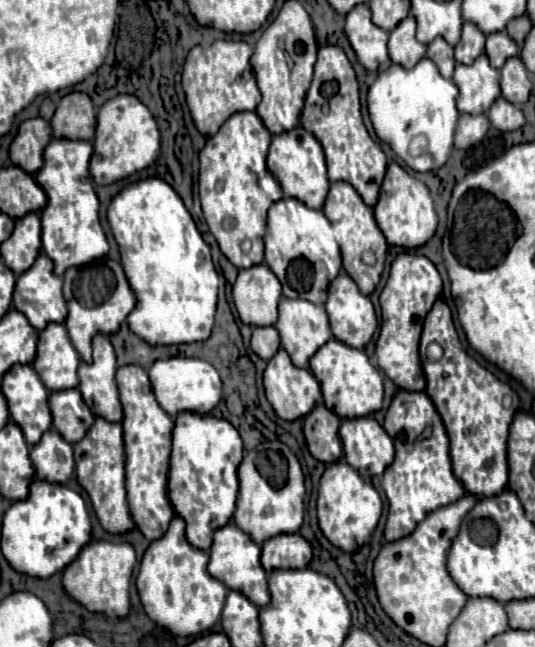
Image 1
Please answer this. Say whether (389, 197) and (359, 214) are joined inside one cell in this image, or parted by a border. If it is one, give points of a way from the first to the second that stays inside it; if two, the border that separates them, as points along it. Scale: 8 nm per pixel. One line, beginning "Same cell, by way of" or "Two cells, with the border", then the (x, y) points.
Two cells, with the border (373, 208), (374, 219), (376, 220), (376, 223), (378, 224), (380, 231), (382, 231), (383, 236), (386, 238), (386, 241), (389, 243), (389, 246)

